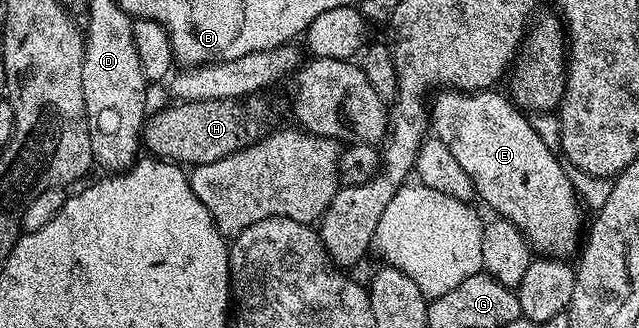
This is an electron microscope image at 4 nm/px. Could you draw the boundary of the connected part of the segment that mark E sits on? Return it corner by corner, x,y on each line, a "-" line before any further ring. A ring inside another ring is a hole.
496,89
441,90
437,94
440,96
430,103
431,130
435,138
440,139
442,145
450,149
450,153
454,153
458,165
462,165
462,169
470,173
470,181
476,187
476,195
484,198
485,205
493,207
499,218
510,220
527,237
533,252
544,257
575,256
582,239
580,203
576,200
576,191
572,188
571,181
564,176
565,164
558,158
557,152
551,151
546,141
542,141
540,134
532,128
531,118
517,107
507,94
499,95
498,92

